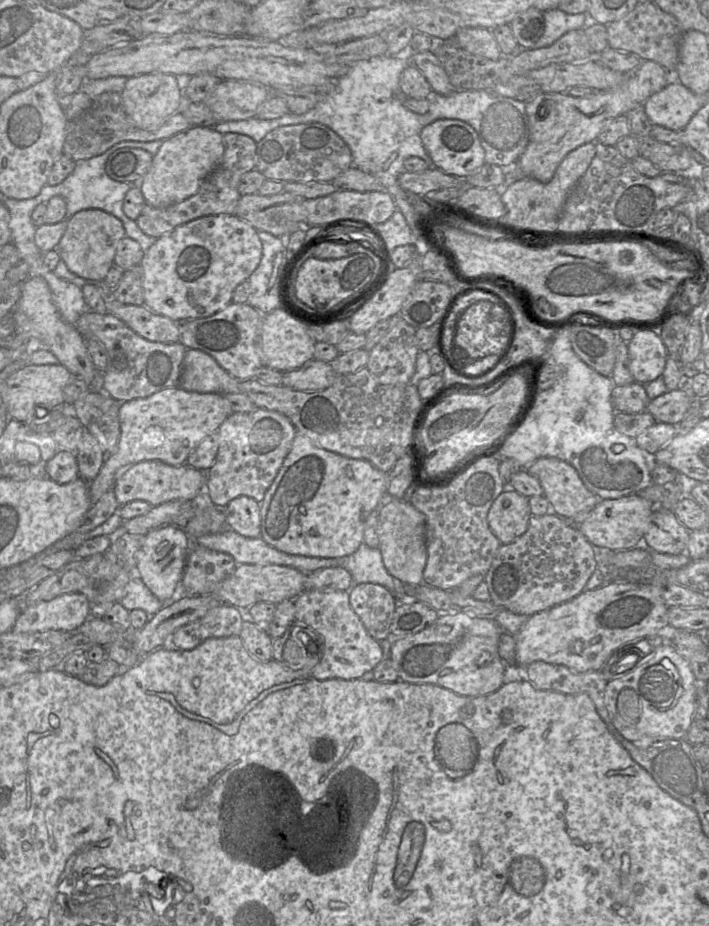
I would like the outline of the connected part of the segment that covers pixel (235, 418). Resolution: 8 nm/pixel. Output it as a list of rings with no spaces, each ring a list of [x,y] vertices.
[[[255,408],[250,412],[233,412],[218,428],[219,448],[207,473],[206,492],[210,501],[224,508],[239,496],[248,496],[260,503],[273,483],[297,433],[283,414]]]

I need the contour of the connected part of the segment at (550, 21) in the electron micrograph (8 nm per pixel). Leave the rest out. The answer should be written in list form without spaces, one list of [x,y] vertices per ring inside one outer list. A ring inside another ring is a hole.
[[[557,8],[544,12],[544,20],[544,33],[533,49],[550,46],[568,31],[584,29],[590,22],[587,13],[568,14]]]

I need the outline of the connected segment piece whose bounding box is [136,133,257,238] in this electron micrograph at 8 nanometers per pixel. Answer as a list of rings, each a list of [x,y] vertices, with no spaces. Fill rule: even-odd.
[[[238,133],[223,135],[224,155],[221,164],[204,180],[199,190],[186,200],[164,207],[155,208],[145,204],[136,220],[138,227],[148,236],[159,238],[176,227],[209,215],[235,214],[241,198],[238,186],[244,174],[256,169],[257,143],[249,136]]]

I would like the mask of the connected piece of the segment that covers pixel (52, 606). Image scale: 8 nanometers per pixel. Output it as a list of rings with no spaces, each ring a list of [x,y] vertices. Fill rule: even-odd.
[[[80,593],[62,594],[49,601],[24,605],[12,630],[32,633],[47,630],[76,632],[89,617],[90,603]]]

